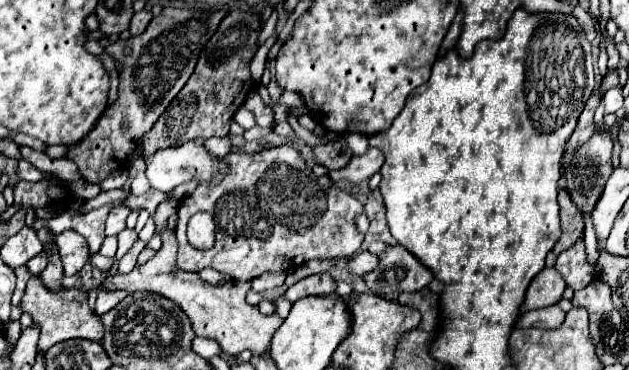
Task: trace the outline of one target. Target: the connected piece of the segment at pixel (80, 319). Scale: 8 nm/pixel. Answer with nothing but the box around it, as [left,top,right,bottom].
[20,277,104,351]

